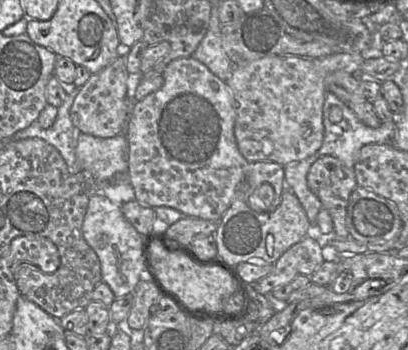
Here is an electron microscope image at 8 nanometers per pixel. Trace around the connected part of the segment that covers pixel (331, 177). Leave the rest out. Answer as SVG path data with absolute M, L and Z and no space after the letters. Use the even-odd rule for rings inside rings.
M333 156L315 161L307 174L310 190L319 198L333 221L334 234L347 238L346 209L348 199L358 186L354 167L347 166Z

